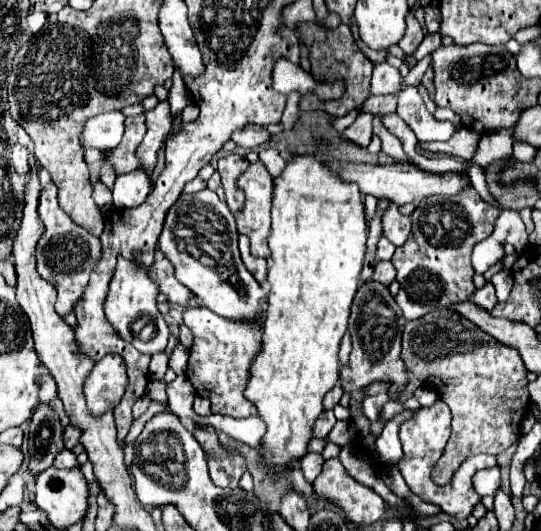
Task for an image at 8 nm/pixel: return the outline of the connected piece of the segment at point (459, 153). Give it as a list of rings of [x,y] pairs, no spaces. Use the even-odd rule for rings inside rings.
[[[461,129],[449,141],[419,143],[419,147],[427,153],[445,153],[445,155],[453,155],[453,157],[461,157],[461,159],[469,161],[477,151],[477,141],[479,141],[477,133],[473,133],[469,129]]]

